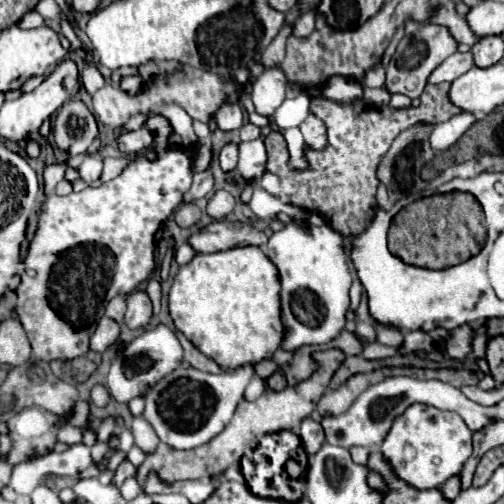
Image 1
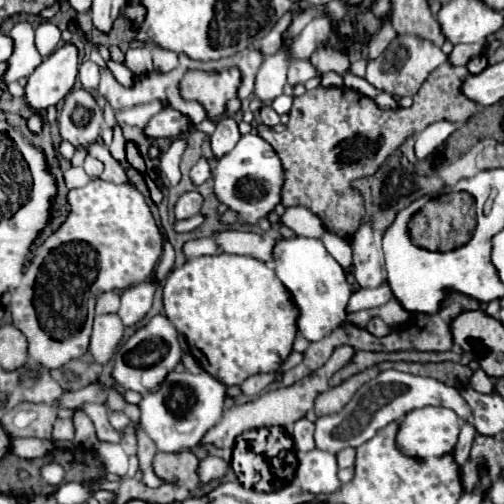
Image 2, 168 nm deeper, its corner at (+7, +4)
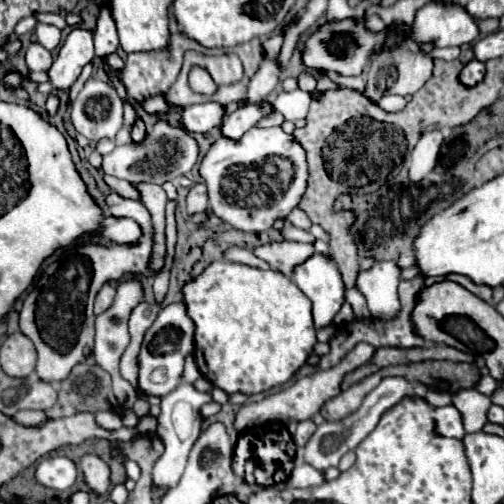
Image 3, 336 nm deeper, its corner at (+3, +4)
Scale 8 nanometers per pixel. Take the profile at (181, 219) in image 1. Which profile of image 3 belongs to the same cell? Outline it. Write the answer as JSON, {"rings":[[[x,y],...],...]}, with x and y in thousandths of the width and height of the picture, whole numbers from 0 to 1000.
{"rings":[[[387,365],[371,385],[371,425],[407,421],[415,413],[415,389],[407,381],[407,365]]]}

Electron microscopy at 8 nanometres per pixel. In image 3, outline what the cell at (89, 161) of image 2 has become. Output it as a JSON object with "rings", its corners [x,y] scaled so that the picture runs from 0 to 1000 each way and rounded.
{"rings":[[[315,238],[300,262],[292,262],[292,274],[284,286],[248,286],[232,290],[220,306],[204,310],[204,341],[244,353],[252,361],[304,361],[323,365],[331,357],[355,353],[371,345],[391,321],[391,282],[379,274],[375,262],[367,262],[359,250],[339,250],[323,238]]]}

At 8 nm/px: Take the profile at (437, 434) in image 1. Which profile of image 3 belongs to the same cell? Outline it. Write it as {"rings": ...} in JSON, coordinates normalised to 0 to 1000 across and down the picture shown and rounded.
{"rings":[[[891,802],[891,806],[863,810],[859,833],[863,833],[863,861],[883,865],[883,869],[907,869],[907,873],[915,873],[923,865],[923,853],[915,841],[915,821],[907,817],[903,806]]]}

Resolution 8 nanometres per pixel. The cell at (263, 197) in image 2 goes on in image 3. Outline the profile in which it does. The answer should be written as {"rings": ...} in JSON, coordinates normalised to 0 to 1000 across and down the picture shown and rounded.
{"rings":[[[498,254],[470,282],[435,270],[419,298],[407,306],[395,341],[407,353],[419,417],[442,440],[458,444],[478,460],[534,456],[550,433],[565,433],[593,405],[609,373],[605,298],[577,274],[577,266],[565,266],[558,254]]]}

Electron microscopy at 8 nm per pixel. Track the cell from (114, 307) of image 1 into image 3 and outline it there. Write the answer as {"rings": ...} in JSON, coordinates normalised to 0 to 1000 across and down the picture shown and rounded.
{"rings":[[[208,563],[208,567],[196,575],[196,583],[192,583],[192,595],[188,595],[188,623],[200,623],[200,619],[216,615],[220,603],[224,603],[224,587],[228,587],[228,571],[216,567],[216,563]]]}

